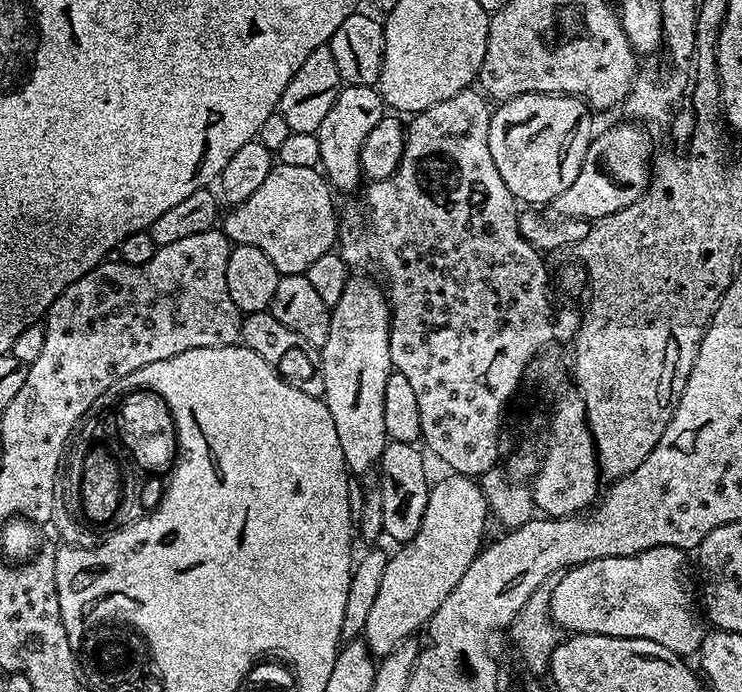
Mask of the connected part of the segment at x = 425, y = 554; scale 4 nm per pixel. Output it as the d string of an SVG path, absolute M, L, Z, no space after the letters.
M448 474L445 480L431 485L426 514L422 514L422 526L418 534L399 549L397 556L393 555L386 566L386 574L382 574L382 586L374 598L374 606L366 618L362 636L372 649L372 655L377 658L389 656L404 640L415 637L416 631L423 629L428 621L446 602L446 598L462 582L462 574L474 562L474 558L485 543L484 527L490 521L488 500L484 498L483 487L473 477L459 474Z

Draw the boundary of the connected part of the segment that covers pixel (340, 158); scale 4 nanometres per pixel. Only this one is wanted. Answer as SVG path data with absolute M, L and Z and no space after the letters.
M350 84L341 87L330 114L326 114L326 118L322 118L322 126L315 133L320 147L319 167L322 169L328 183L332 185L337 193L352 192L356 187L358 187L357 189L361 187L360 155L362 154L362 146L366 142L367 136L370 135L370 130L374 130L374 126L378 126L378 122L385 114L386 105L384 99L382 99L375 87L367 84Z

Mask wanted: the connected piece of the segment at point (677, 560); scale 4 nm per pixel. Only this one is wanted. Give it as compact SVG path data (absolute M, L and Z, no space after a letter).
M658 546L640 552L637 556L604 556L600 560L588 560L577 568L567 569L551 585L552 623L557 629L565 628L568 634L589 632L599 636L653 640L671 652L677 652L682 658L688 658L691 652L692 655L699 653L705 629L700 628L696 621L698 596L692 593L692 576L688 573L688 560L684 556L687 556L685 549Z

